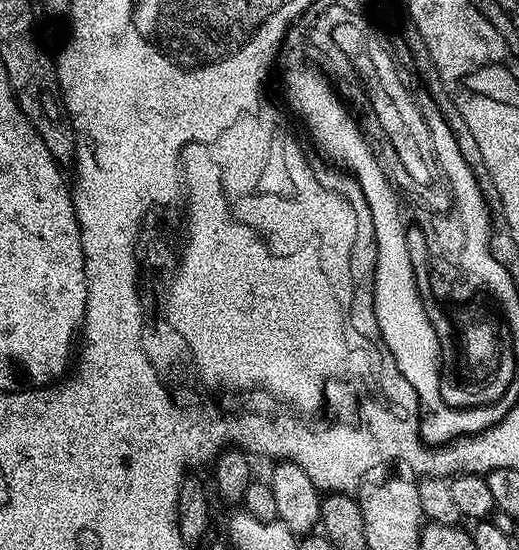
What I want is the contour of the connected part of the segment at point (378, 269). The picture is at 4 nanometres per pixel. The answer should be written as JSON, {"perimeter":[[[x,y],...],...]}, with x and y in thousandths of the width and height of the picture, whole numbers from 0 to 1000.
{"perimeter":[[[582,38],[568,40],[543,69],[543,84],[532,102],[532,136],[543,142],[543,158],[551,164],[551,187],[582,215],[593,244],[605,260],[636,289],[672,311],[690,331],[701,358],[709,365],[709,380],[717,387],[721,411],[721,567],[724,591],[732,598],[734,629],[755,642],[763,656],[763,671],[778,678],[786,700],[802,707],[805,724],[805,753],[802,767],[813,804],[848,813],[854,805],[869,805],[875,787],[875,755],[892,747],[882,736],[859,735],[852,727],[848,691],[848,640],[844,636],[846,604],[840,587],[827,580],[829,573],[813,553],[803,529],[802,496],[786,467],[784,402],[775,400],[775,376],[759,364],[759,347],[713,269],[713,260],[690,240],[690,224],[667,204],[663,189],[651,182],[636,151],[613,129],[603,129],[605,115],[597,109],[597,93],[590,87],[590,49]]]}

